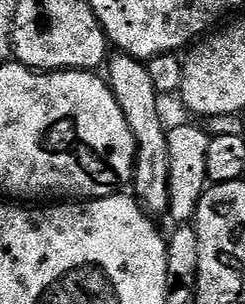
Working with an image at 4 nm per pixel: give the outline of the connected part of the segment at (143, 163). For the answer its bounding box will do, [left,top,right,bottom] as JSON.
[105,53,169,216]

